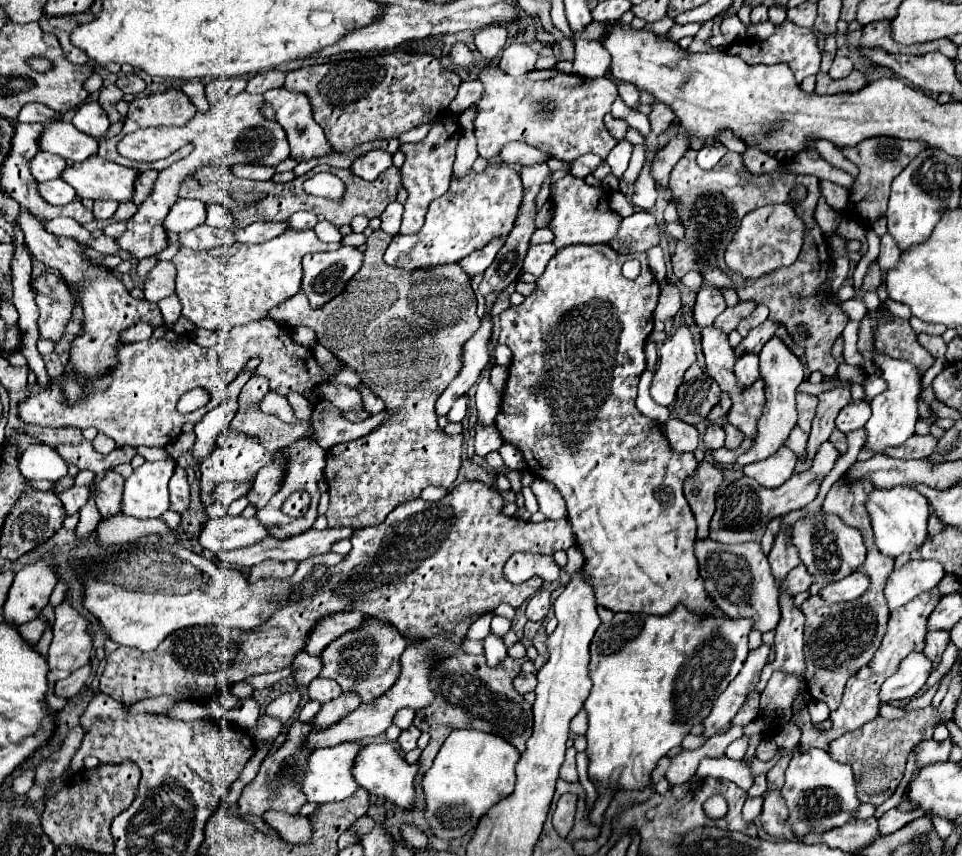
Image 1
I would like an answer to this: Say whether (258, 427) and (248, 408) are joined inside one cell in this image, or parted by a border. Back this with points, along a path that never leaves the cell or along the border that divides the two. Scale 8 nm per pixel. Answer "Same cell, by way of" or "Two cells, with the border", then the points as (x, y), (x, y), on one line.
Same cell, by way of (254, 418)

